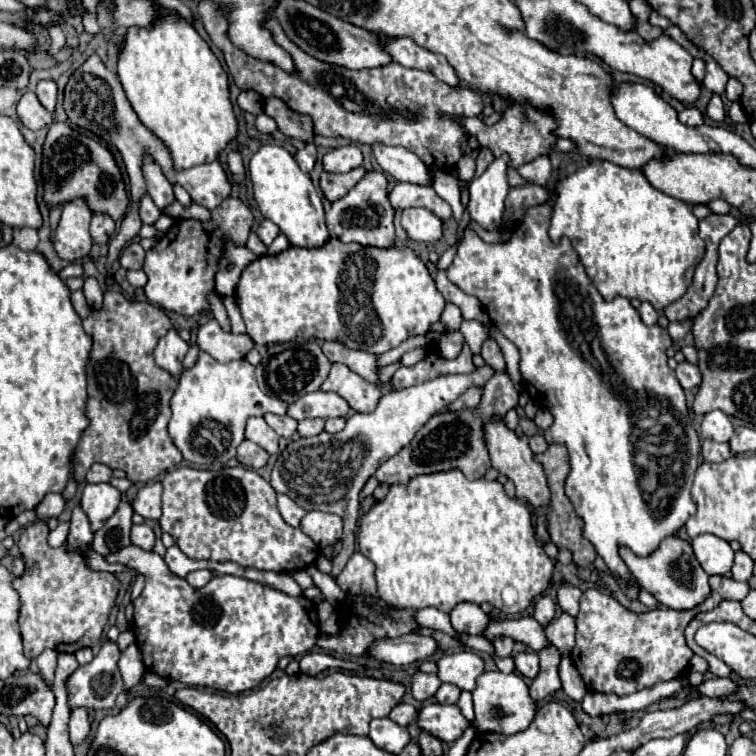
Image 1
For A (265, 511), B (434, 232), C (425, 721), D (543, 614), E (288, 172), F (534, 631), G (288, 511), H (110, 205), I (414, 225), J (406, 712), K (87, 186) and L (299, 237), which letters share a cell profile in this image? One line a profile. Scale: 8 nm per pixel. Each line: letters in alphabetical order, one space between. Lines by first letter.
A
B I
C
D
E L
F
G
H K
J

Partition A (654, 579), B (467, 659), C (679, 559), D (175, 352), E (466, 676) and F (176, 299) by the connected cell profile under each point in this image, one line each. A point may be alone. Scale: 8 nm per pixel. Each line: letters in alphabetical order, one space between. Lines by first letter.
A C
B E
D
F

